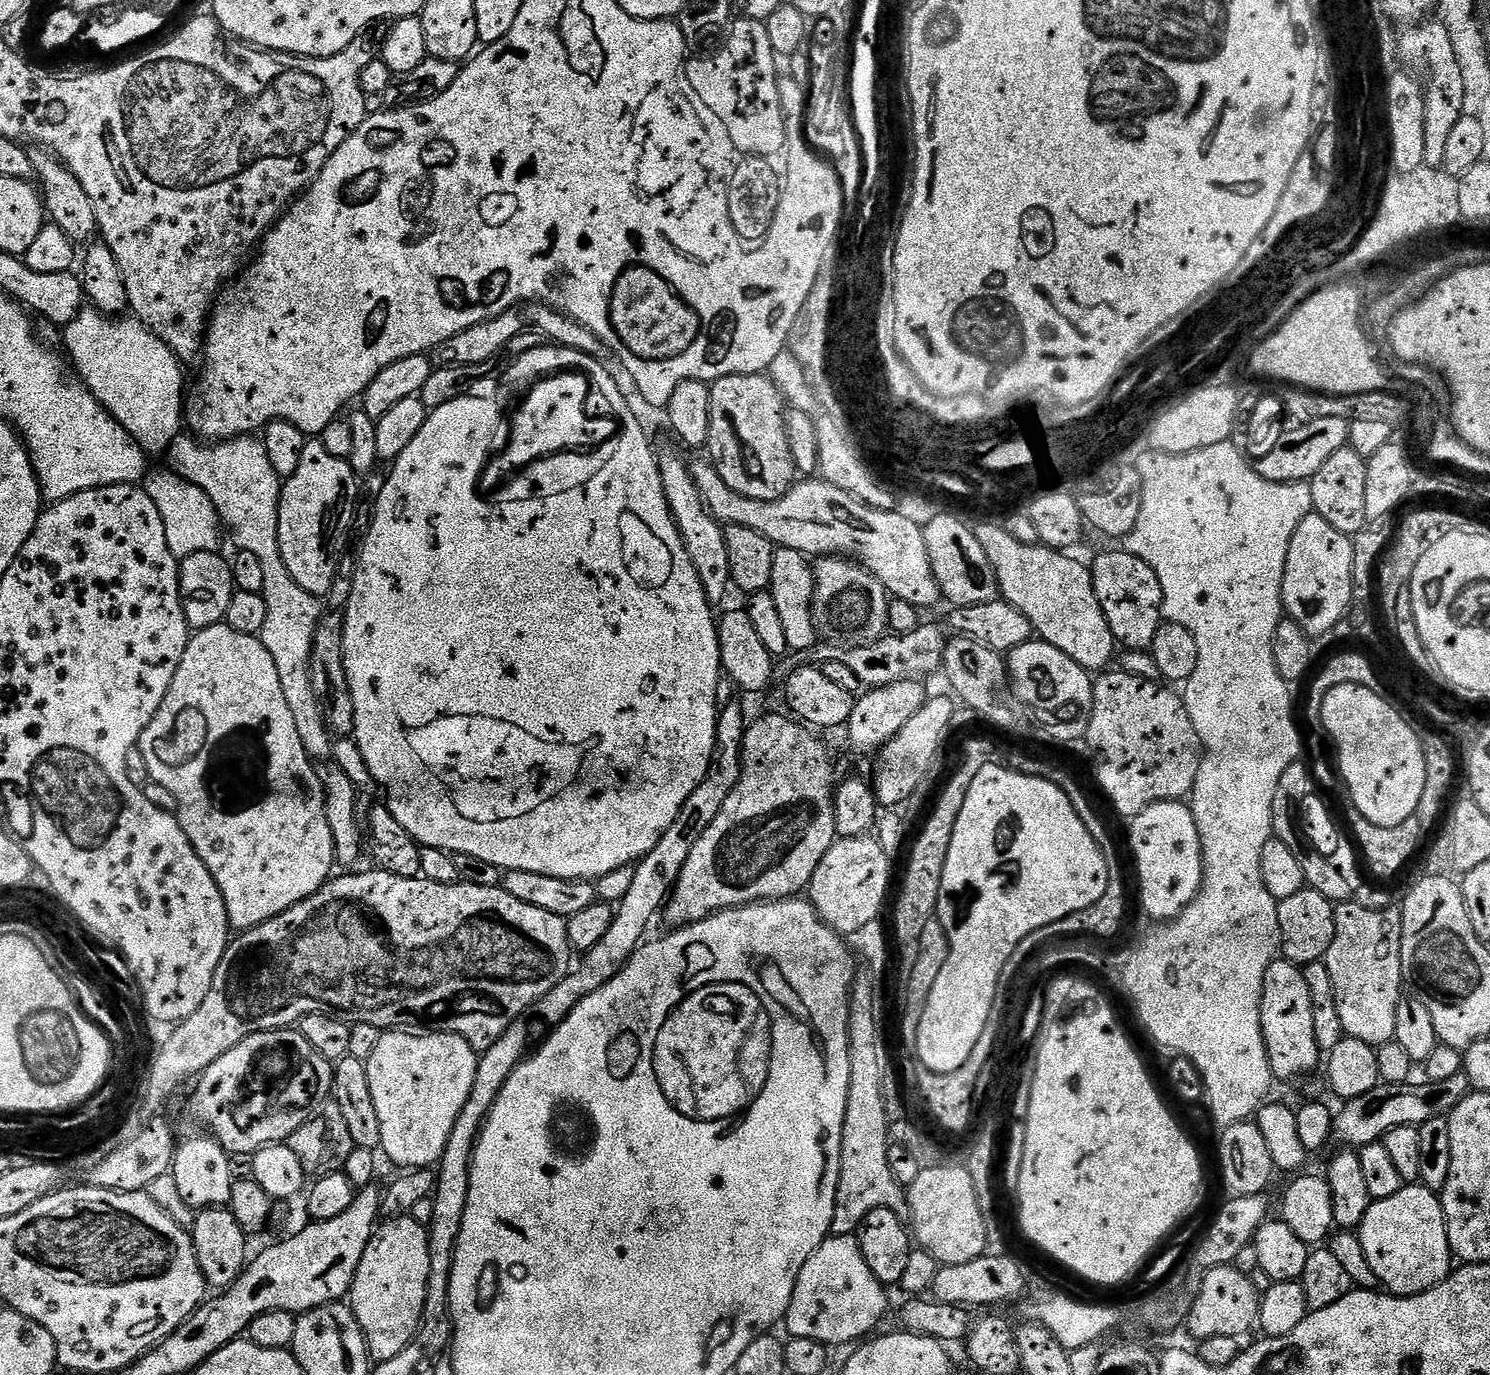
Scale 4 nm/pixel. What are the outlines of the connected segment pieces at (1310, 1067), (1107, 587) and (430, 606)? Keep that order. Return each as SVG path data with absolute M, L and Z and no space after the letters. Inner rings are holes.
M1283 958L1273 960L1262 982L1260 1013L1266 1054L1277 1081L1296 1080L1314 1071L1319 1064L1321 1067L1322 1053L1318 1038L1314 1038L1314 1006L1310 1003L1310 990L1301 965L1291 964Z
M1127 550L1102 553L1096 561L1091 561L1090 571L1094 594L1098 594L1098 606L1102 606L1102 614L1106 614L1106 622L1117 645L1128 650L1151 649L1164 614L1162 582L1158 582L1158 574L1150 570L1146 561Z
M544 346L539 349L538 366L542 371L548 372L548 368L585 368L596 380L596 386L604 388L604 396L617 408L620 416L624 416L623 439L620 440L618 450L611 457L612 464L600 472L600 476L592 478L588 484L578 484L580 474L568 474L572 470L564 470L564 490L560 490L558 482L542 482L542 478L554 478L562 476L562 468L534 468L532 472L526 472L522 476L520 464L512 464L516 470L516 482L512 480L512 474L506 474L504 482L504 468L510 468L510 460L506 458L502 450L502 437L504 435L504 415L506 408L503 408L496 400L480 400L476 404L476 432L480 440L472 437L472 400L471 395L466 394L462 398L454 398L454 402L446 402L446 406L438 406L431 409L418 434L414 434L414 442L402 450L402 454L391 465L392 473L387 473L382 494L375 497L376 509L372 512L372 525L364 536L364 545L359 545L359 560L357 562L357 574L353 582L353 592L350 594L347 607L344 613L344 665L346 666L346 678L350 686L350 694L354 698L354 726L356 727L354 739L358 750L365 758L366 766L377 785L384 787L387 797L388 808L398 818L398 822L408 833L413 836L417 844L426 848L441 848L449 854L470 854L470 858L483 858L485 862L494 862L501 870L530 870L530 874L550 874L550 878L570 878L571 880L598 881L610 870L618 870L627 864L636 864L644 856L650 854L658 840L670 829L678 812L682 810L686 800L690 798L694 790L702 784L710 769L711 755L715 748L715 730L718 715L718 703L716 695L720 692L720 680L722 681L722 669L720 666L720 647L718 646L717 617L712 617L713 605L708 603L706 590L702 590L702 582L698 582L698 570L694 570L694 562L690 562L690 554L686 554L686 546L682 542L680 532L676 529L676 523L672 517L670 506L664 497L662 490L662 474L658 470L656 456L653 455L652 446L648 443L648 436L640 425L640 420L635 416L634 410L628 405L622 389L616 385L616 380L604 369L601 361L595 360L593 356L582 354L573 348L561 348L559 346ZM550 488L554 488L554 496L548 496Z

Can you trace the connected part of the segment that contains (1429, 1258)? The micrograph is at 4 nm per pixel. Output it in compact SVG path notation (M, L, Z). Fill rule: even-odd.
M1419 1182L1400 1188L1391 1198L1373 1200L1366 1210L1366 1218L1362 1218L1358 1235L1370 1270L1374 1270L1377 1281L1391 1295L1422 1294L1442 1283L1454 1271L1448 1223L1439 1195Z

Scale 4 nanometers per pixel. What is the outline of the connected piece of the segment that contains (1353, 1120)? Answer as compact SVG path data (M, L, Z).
M1462 1070L1442 1083L1434 1083L1429 1080L1422 1082L1422 1084L1416 1084L1417 1082L1386 1084L1382 1082L1374 1090L1370 1090L1369 1093L1347 1101L1342 1106L1344 1108L1341 1112L1338 1112L1333 1119L1333 1141L1340 1143L1341 1147L1358 1150L1366 1145L1381 1141L1390 1129L1397 1128L1400 1125L1413 1124L1416 1127L1420 1127L1420 1125L1432 1120L1434 1117L1447 1115L1471 1091L1469 1078L1466 1077Z

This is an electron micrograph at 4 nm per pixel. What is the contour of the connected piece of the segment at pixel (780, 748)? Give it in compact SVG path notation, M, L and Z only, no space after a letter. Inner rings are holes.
M764 716L747 725L740 751L741 776L737 785L722 803L714 822L706 827L706 832L690 850L680 877L667 897L666 913L672 926L696 924L715 912L725 912L727 908L786 900L803 893L812 881L814 870L818 870L818 862L822 862L826 850L836 843L832 798L838 775L832 765L832 756L815 731L784 716Z

